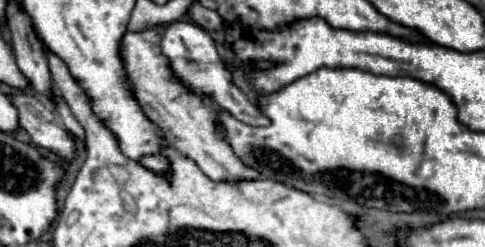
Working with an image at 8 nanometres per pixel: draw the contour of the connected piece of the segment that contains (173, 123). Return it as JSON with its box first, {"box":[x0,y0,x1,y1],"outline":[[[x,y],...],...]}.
{"box":[119,25,259,181],"outline":[[[153,25],[143,31],[125,31],[119,43],[119,55],[123,59],[123,71],[131,83],[131,95],[137,99],[141,111],[149,121],[153,121],[159,129],[161,139],[175,147],[181,155],[191,157],[201,171],[213,181],[239,181],[239,179],[255,179],[259,173],[255,169],[247,169],[219,137],[215,137],[215,129],[211,129],[211,101],[203,99],[199,93],[185,87],[171,69],[169,59],[161,53],[161,35],[163,25]]]}

